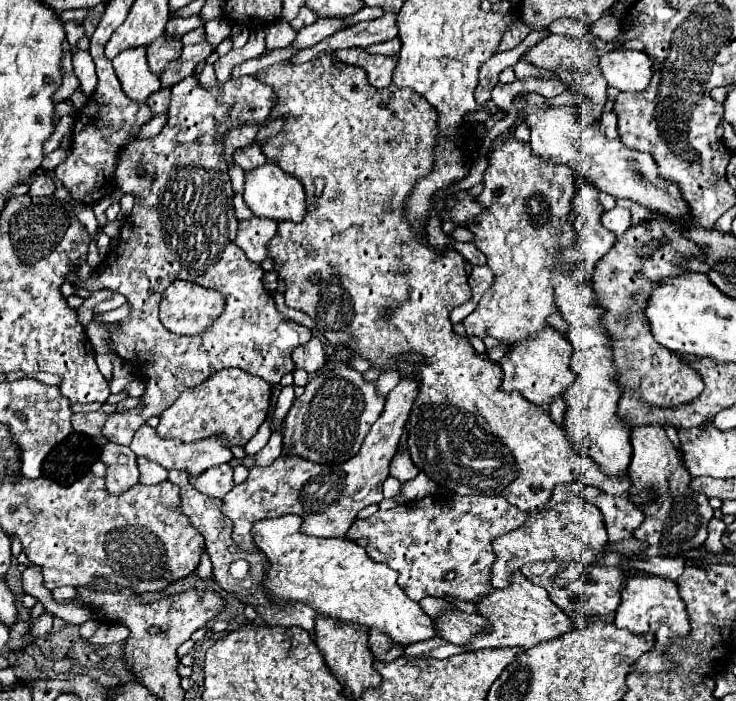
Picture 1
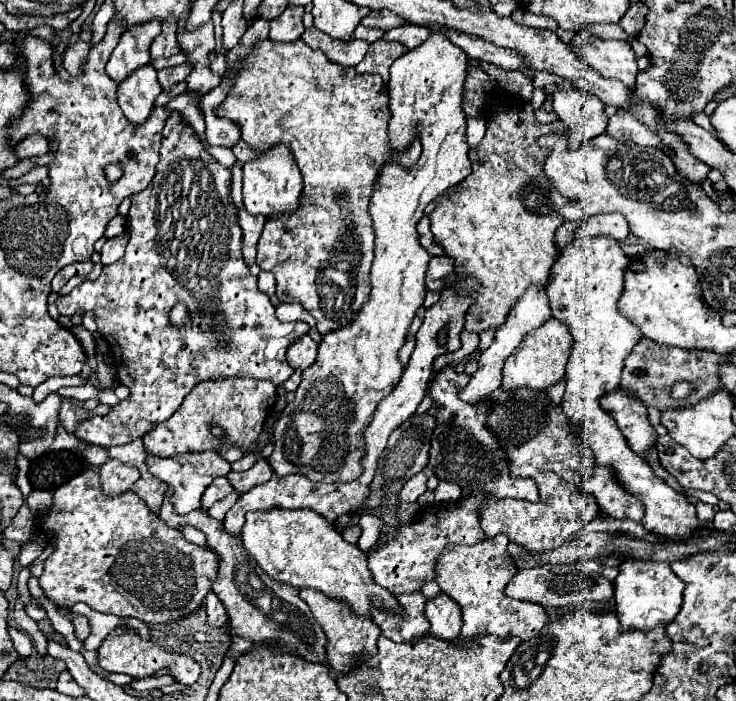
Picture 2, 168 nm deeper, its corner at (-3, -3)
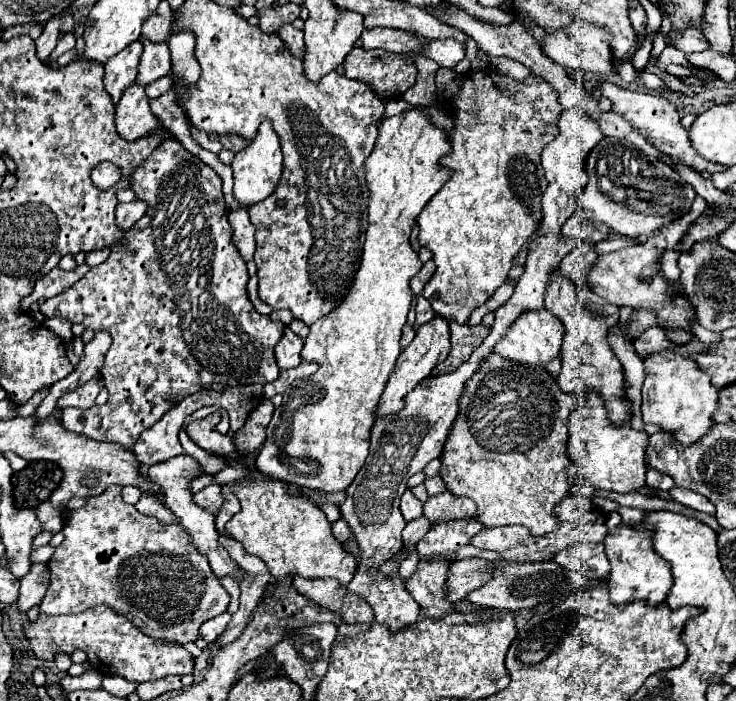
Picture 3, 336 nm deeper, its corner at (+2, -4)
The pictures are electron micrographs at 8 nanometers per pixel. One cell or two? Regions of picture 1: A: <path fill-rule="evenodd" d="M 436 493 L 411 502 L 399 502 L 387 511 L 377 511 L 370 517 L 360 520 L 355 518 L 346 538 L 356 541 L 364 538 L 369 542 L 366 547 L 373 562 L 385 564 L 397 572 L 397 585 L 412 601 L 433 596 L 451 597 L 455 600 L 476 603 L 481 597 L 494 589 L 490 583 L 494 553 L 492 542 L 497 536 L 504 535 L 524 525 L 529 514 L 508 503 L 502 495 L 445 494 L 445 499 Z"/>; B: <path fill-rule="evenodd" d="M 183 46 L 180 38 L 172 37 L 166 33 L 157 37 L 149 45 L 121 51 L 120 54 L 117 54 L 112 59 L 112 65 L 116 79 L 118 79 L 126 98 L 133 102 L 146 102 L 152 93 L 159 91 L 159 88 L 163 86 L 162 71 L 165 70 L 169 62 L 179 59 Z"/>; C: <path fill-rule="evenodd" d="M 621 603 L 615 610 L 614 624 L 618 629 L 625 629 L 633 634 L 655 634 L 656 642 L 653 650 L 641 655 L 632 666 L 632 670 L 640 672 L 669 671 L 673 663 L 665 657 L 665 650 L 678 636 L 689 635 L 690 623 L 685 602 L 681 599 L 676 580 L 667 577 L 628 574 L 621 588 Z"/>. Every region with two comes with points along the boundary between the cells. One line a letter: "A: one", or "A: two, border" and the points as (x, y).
A: one
B: two, border (146, 46), (145, 57), (148, 66), (160, 76)
C: one

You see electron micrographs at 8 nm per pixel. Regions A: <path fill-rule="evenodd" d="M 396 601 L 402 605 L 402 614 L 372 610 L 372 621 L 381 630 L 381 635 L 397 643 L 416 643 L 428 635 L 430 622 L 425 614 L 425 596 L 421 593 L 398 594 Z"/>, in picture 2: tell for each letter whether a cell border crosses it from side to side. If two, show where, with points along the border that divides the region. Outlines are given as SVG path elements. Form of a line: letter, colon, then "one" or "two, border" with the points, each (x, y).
A: one

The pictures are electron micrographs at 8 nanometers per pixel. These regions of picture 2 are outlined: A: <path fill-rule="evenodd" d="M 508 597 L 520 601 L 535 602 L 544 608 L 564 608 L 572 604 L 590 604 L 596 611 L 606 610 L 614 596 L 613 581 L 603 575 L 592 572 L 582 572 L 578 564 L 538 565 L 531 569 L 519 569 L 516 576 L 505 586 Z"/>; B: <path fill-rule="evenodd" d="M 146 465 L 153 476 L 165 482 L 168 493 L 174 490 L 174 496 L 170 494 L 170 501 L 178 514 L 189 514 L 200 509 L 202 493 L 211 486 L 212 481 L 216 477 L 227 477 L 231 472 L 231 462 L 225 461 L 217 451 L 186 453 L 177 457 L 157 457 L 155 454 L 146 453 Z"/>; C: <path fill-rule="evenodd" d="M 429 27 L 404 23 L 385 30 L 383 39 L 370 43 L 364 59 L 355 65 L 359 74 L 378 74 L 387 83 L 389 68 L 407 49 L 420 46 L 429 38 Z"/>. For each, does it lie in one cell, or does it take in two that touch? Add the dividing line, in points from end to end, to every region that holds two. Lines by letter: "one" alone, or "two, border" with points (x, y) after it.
A: one
B: one
C: two, border (382, 39), (400, 41), (407, 48)

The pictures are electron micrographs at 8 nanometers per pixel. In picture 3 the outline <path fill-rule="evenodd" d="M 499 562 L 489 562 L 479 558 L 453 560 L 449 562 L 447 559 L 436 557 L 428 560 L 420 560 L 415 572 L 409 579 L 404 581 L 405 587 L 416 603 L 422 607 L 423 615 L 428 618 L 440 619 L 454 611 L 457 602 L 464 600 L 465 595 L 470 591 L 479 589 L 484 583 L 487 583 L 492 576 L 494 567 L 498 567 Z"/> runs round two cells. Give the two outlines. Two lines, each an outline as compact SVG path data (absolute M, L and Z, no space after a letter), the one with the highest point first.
M440 557L420 560L413 575L404 581L407 591L428 618L444 618L455 609L446 596L449 564L447 559Z
M479 558L461 559L460 561L453 560L449 564L449 570L446 575L446 596L452 605L464 600L465 595L470 591L479 589L484 583L487 583L492 576L494 567L498 567L499 562L489 562Z

